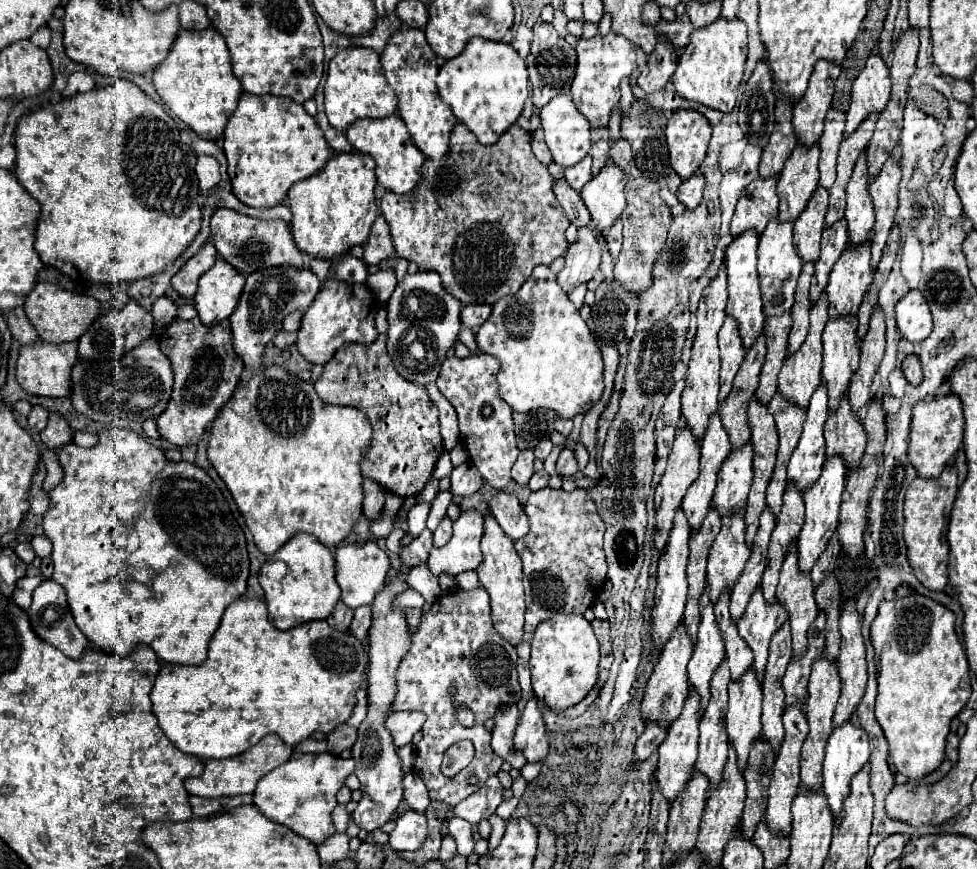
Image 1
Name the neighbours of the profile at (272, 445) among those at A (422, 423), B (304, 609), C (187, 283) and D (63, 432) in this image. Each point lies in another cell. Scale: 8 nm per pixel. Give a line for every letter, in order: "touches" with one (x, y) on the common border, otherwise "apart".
A: touches (357, 409)
B: touches (307, 533)
C: apart
D: apart

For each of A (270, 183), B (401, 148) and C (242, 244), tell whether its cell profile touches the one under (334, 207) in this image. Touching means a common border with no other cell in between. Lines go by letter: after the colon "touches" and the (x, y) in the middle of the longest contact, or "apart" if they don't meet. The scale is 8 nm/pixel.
A: touches (307, 177)
B: touches (373, 161)
C: touches (295, 243)

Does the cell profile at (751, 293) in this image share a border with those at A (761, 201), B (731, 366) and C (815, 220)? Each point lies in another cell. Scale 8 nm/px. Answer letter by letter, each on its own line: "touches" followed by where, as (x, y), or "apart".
A: touches (746, 231)
B: touches (737, 331)
C: apart

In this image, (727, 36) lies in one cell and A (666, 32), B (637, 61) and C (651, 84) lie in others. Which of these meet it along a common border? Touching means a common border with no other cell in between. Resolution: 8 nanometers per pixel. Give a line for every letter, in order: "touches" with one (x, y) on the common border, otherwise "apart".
A: touches (689, 40)
B: apart
C: touches (675, 66)

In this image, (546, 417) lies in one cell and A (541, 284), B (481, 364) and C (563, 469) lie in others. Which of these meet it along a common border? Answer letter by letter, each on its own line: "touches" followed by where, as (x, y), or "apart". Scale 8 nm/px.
A: touches (537, 409)
B: touches (514, 432)
C: apart

